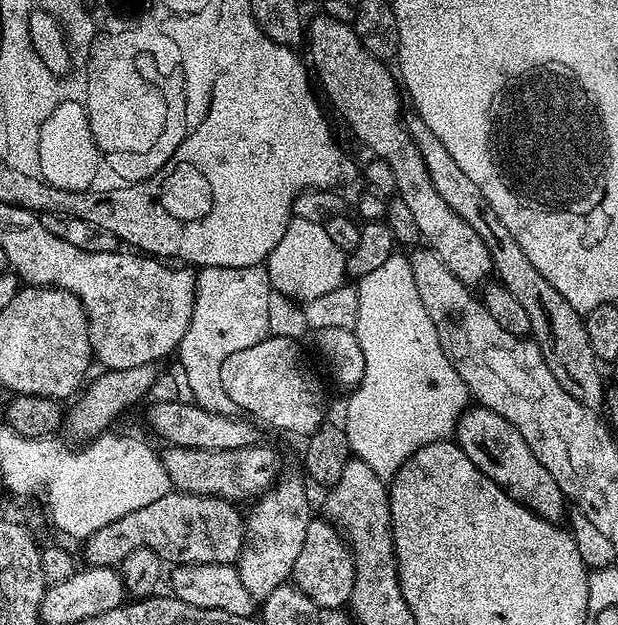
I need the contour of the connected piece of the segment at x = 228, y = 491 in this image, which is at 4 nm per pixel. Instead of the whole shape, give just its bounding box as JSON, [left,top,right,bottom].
[161,441,281,501]

